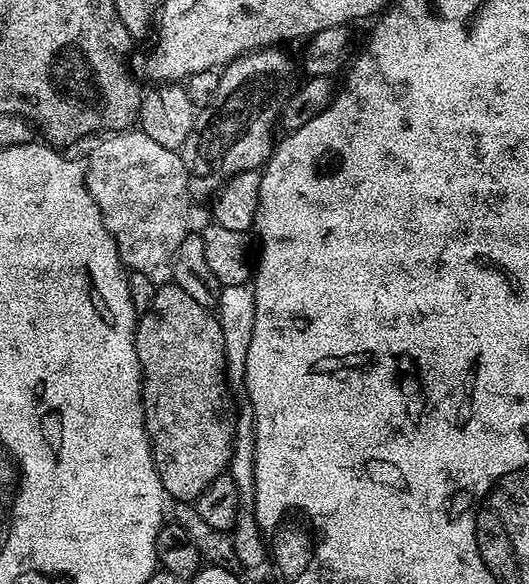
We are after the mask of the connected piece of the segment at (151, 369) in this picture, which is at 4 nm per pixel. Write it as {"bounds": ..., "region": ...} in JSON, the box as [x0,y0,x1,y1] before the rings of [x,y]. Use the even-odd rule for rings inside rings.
{"bounds":[133,282,239,502],"region":[[[175,282],[160,285],[155,294],[155,302],[151,302],[151,310],[140,313],[137,322],[137,334],[133,337],[137,347],[137,357],[141,363],[141,375],[143,377],[143,399],[145,401],[145,429],[149,431],[149,448],[153,452],[153,465],[159,474],[161,484],[165,488],[166,497],[177,502],[193,502],[198,496],[215,482],[229,467],[229,460],[233,456],[233,441],[237,439],[239,425],[237,425],[237,412],[233,409],[233,396],[229,393],[231,381],[229,373],[225,370],[225,347],[223,346],[223,330],[219,326],[216,315],[210,309],[199,306],[187,290],[183,290]]]}

